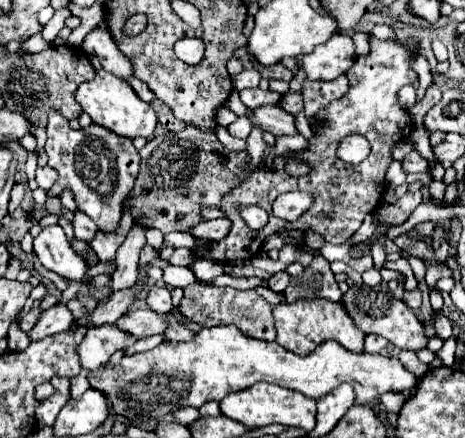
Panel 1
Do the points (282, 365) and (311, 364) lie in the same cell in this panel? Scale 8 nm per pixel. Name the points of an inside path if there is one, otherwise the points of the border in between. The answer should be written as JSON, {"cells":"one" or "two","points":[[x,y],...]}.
{"cells":"one","points":[[297,373]]}

